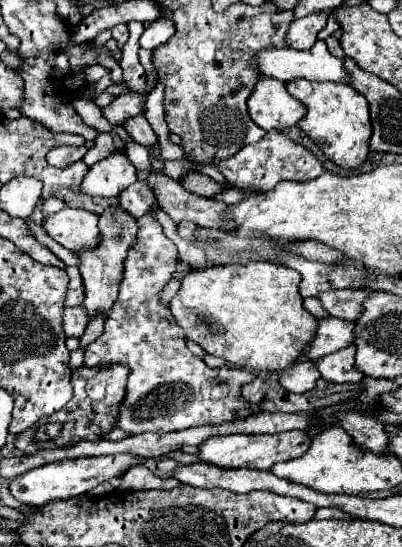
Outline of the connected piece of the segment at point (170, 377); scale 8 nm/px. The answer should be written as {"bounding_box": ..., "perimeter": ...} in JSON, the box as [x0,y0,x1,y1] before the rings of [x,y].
{"bounding_box":[84,213,258,435],"perimeter":[[[150,213],[138,219],[138,241],[134,249],[128,253],[124,261],[124,279],[120,283],[120,295],[106,315],[104,333],[92,341],[84,351],[84,365],[86,367],[100,367],[100,365],[126,365],[130,369],[128,375],[128,391],[124,401],[120,403],[116,427],[124,429],[128,435],[140,435],[140,433],[172,433],[172,431],[184,431],[200,425],[222,425],[238,419],[246,419],[254,413],[258,413],[258,407],[250,407],[240,395],[242,385],[250,383],[254,379],[252,373],[244,369],[212,369],[202,359],[194,357],[190,349],[186,347],[186,339],[182,335],[182,329],[176,325],[170,309],[160,303],[160,293],[164,285],[172,279],[174,263],[170,259],[176,259],[178,251],[176,245],[166,239],[162,233],[162,227],[152,219]]]}

